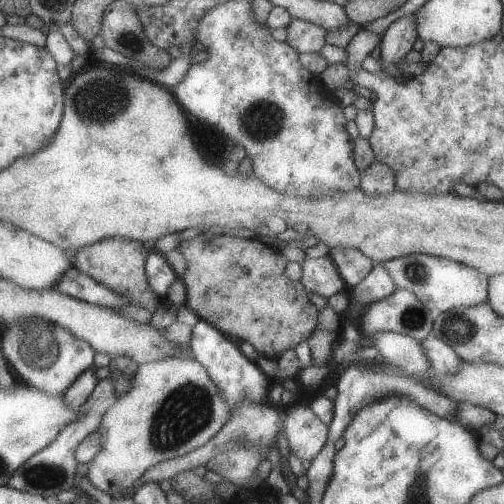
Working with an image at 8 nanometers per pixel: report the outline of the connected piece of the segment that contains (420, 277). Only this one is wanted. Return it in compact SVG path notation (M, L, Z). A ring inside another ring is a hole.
M424 253L404 255L383 264L398 289L410 290L434 314L445 313L453 308L476 306L488 300L489 277L472 266Z

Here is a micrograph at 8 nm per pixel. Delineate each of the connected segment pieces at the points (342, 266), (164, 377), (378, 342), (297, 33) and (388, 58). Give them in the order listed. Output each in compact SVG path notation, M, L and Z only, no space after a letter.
M329 248L329 255L348 288L355 287L366 278L375 265L371 258L356 248Z
M172 357L138 365L134 386L120 395L97 428L104 446L88 463L86 477L112 497L126 494L152 466L204 446L230 415L226 400L198 360Z
M376 332L370 338L379 352L379 358L384 362L398 366L412 376L432 370L424 348L415 338L395 332Z
M293 18L287 28L286 43L299 54L320 53L321 48L327 43L326 34L328 34L328 30L324 30L322 26Z
M408 14L393 22L383 34L381 57L384 65L394 65L413 49L413 44L418 40L416 32L416 18Z

